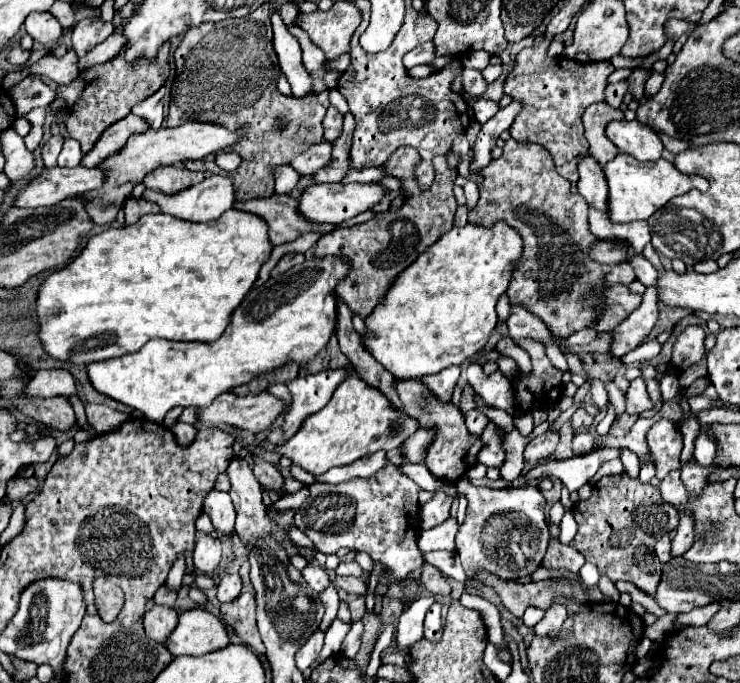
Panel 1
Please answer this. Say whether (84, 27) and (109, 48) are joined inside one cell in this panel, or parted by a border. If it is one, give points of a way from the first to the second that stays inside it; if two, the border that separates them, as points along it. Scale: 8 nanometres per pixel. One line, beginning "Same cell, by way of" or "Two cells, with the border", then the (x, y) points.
Two cells, with the border (79, 58), (84, 58), (89, 52), (91, 52), (91, 50), (95, 46), (98, 46), (102, 41), (105, 41), (114, 31)

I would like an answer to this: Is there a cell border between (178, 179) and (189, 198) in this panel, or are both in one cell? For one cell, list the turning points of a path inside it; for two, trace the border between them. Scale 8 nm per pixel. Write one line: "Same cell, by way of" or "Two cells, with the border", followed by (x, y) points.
Two cells, with the border (147, 188), (159, 190), (159, 192), (164, 192), (167, 196), (174, 196), (176, 193), (190, 188), (192, 185), (201, 183), (205, 177)

